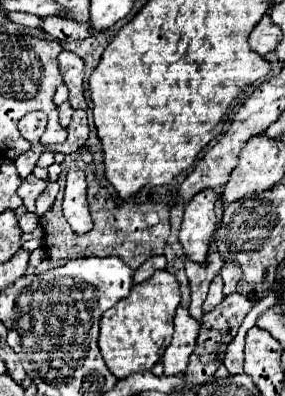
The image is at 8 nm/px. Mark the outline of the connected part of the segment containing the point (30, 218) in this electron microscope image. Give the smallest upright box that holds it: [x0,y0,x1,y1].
[19,213,39,233]

